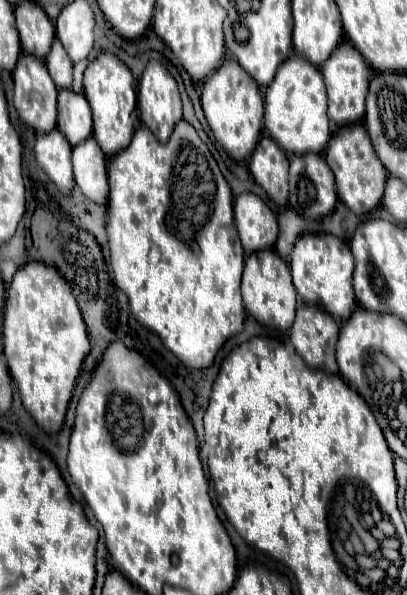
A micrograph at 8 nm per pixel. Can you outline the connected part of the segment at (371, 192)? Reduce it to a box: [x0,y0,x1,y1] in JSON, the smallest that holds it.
[326,124,388,214]

